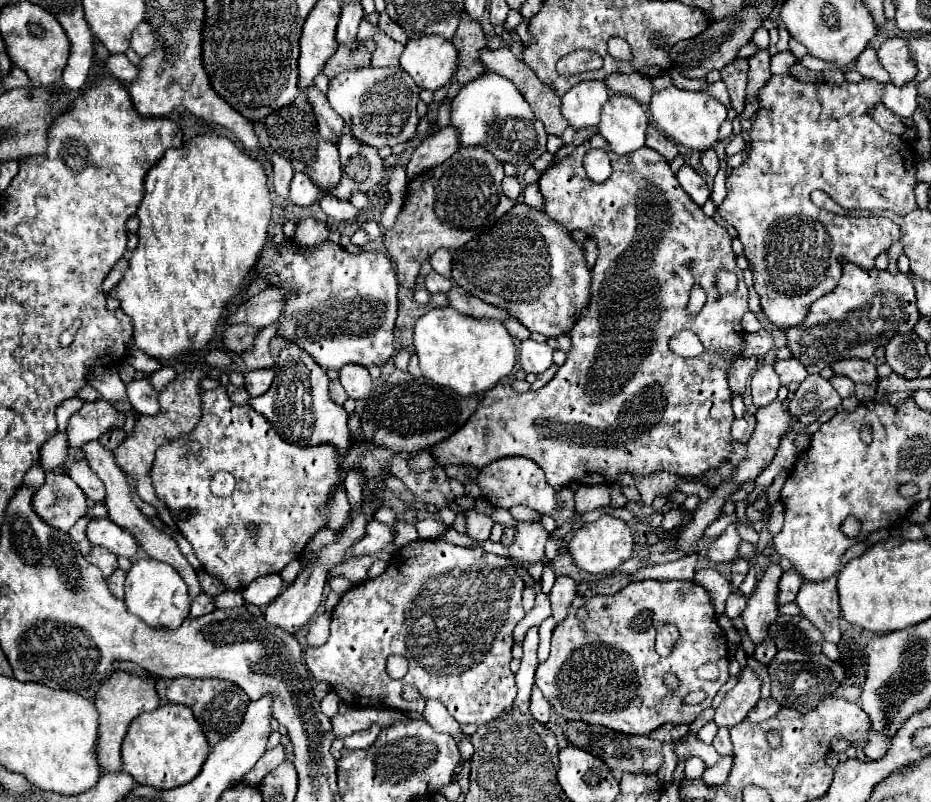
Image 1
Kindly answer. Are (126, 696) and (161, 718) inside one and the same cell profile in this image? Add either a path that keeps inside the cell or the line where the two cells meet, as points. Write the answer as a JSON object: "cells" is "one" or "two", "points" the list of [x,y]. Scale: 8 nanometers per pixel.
{"cells":"two","points":[[123,770],[121,746],[130,723],[138,715],[155,711],[161,705]]}

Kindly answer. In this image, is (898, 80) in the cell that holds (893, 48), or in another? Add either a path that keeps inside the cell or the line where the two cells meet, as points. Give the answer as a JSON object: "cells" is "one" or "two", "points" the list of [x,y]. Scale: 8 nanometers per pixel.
{"cells":"one","points":[[899,71]]}

